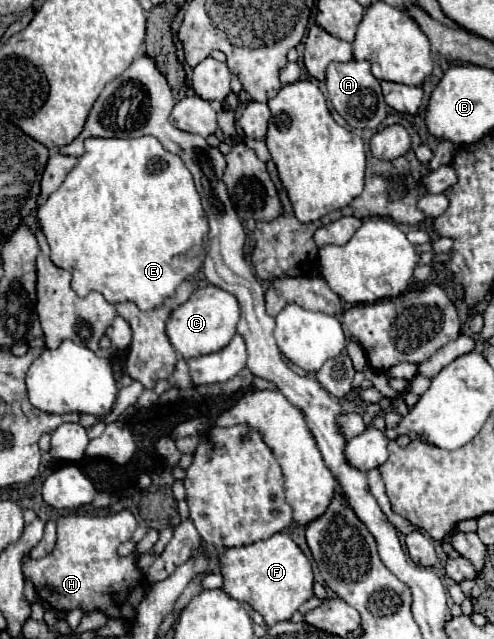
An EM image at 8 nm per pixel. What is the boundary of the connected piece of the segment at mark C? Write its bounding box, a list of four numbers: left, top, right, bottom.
[166,285,240,359]

